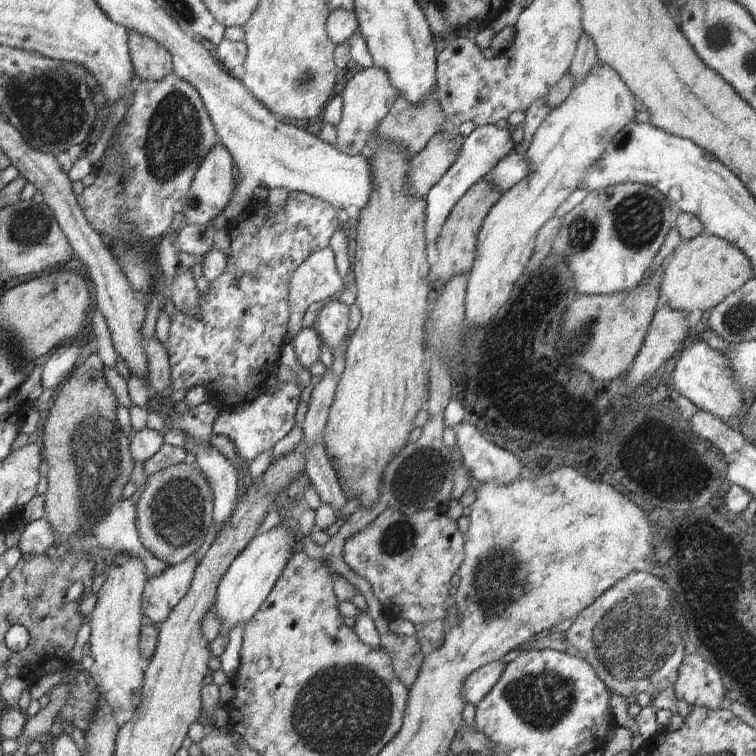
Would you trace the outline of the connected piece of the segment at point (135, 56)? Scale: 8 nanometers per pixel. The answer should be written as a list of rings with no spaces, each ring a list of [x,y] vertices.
[[[127,29],[130,60],[137,80],[162,80],[173,71],[171,52],[153,38]]]

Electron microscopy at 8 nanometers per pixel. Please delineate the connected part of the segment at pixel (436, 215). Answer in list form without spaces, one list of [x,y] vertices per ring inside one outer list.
[[[480,125],[463,140],[459,148],[456,162],[442,176],[436,186],[428,192],[426,201],[426,240],[427,246],[434,245],[441,233],[441,228],[454,208],[457,200],[480,179],[484,179],[489,172],[510,153],[517,151],[519,137],[513,135],[508,128],[500,128],[497,125]]]

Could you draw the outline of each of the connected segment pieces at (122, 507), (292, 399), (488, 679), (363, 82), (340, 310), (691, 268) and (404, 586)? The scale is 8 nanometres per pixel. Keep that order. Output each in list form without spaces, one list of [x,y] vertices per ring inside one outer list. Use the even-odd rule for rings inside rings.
[[[120,499],[108,508],[107,514],[93,528],[96,545],[116,553],[137,556],[144,565],[147,580],[160,574],[168,565],[158,560],[140,540],[136,528],[136,504],[131,499]]]
[[[300,382],[288,383],[288,384],[277,384],[277,389],[274,394],[269,394],[267,391],[256,395],[256,398],[250,402],[248,405],[244,405],[234,412],[223,412],[220,411],[216,420],[213,422],[213,434],[222,434],[222,436],[227,436],[234,444],[234,449],[240,457],[240,459],[245,464],[250,462],[255,456],[258,456],[260,452],[266,449],[272,449],[273,446],[292,430],[297,424],[294,418],[296,418],[296,407],[301,398],[306,397],[302,392],[303,387]]]
[[[494,661],[481,666],[468,676],[462,690],[466,702],[477,705],[494,688],[505,666],[504,661]]]
[[[374,66],[358,71],[341,93],[343,111],[340,124],[336,127],[337,141],[334,146],[344,154],[360,155],[362,148],[367,144],[367,138],[374,135],[375,128],[400,96],[399,90],[390,82],[383,68]]]
[[[335,297],[323,306],[317,316],[315,328],[321,342],[332,348],[333,354],[344,349],[349,342],[348,337],[348,309],[349,306],[338,301]]]
[[[708,233],[693,239],[683,240],[675,251],[668,255],[662,268],[659,293],[668,298],[667,303],[687,314],[696,310],[713,309],[729,294],[742,288],[754,272],[748,257],[735,244]]]
[[[385,508],[367,527],[351,536],[344,545],[344,562],[356,574],[368,580],[374,596],[390,608],[388,612],[398,612],[398,618],[408,618],[414,624],[415,635],[419,640],[422,652],[426,656],[442,644],[444,620],[448,608],[455,604],[454,596],[450,595],[450,578],[458,572],[465,555],[463,534],[458,531],[455,511],[428,509],[411,515],[393,508]]]

